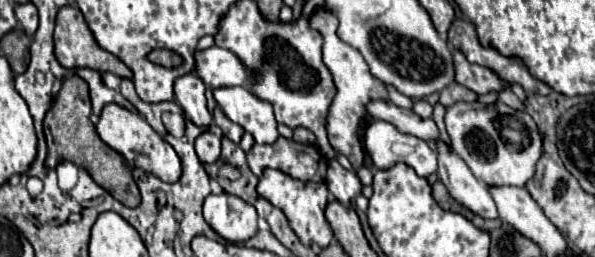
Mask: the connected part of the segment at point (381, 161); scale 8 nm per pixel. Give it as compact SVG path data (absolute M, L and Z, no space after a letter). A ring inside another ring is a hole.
M374 120L364 134L366 152L372 156L376 168L390 168L396 162L406 162L418 176L428 178L436 172L436 154L420 138L400 134L392 124Z

